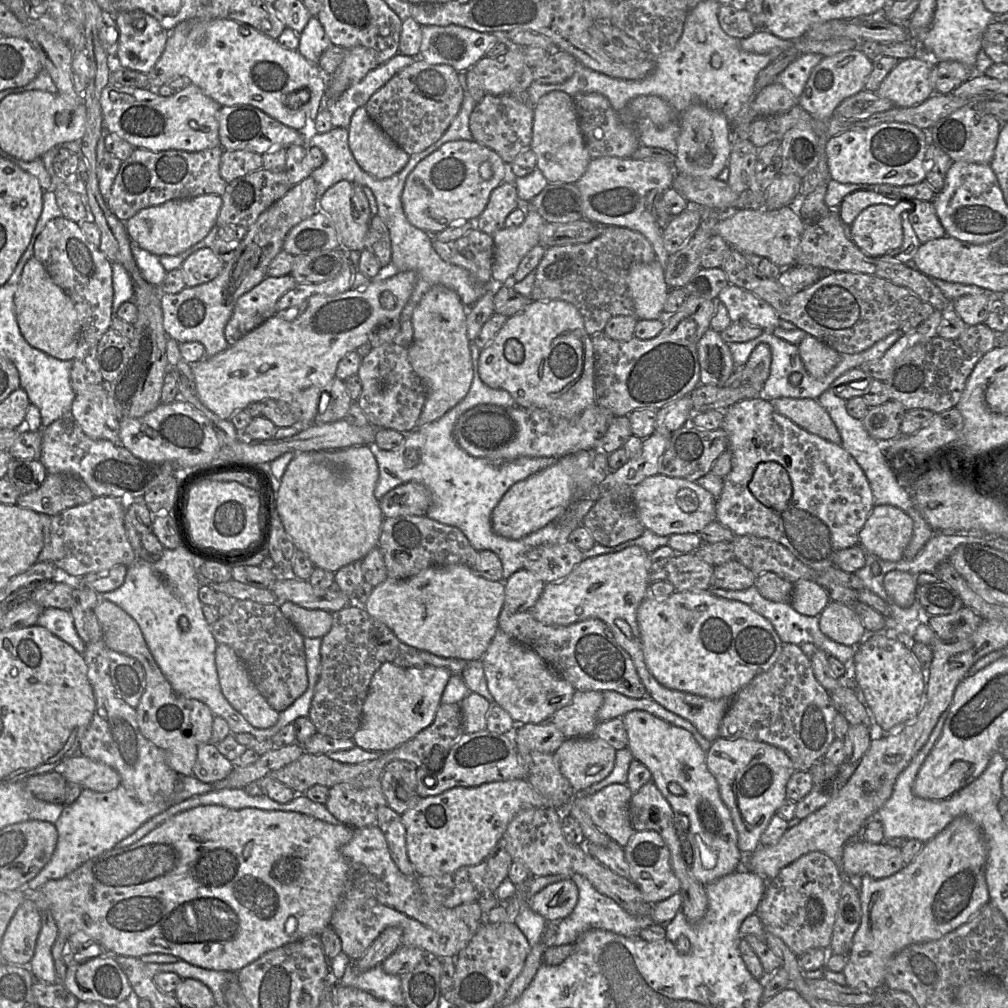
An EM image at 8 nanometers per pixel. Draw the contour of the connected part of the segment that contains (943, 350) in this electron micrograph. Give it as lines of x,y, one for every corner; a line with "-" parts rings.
980,323
967,326
955,339
936,335
916,344
897,360
884,381
890,390
890,400
901,403
906,410
926,409
935,414
956,407
975,365
995,347
996,334
985,323

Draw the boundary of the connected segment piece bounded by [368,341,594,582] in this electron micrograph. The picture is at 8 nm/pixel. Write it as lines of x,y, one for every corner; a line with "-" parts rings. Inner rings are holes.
470,342
473,379
468,393
457,405
439,419
418,427
409,433
404,433
406,434
404,442
397,449
386,451
379,449
375,443
368,445
371,445
371,450
378,464
379,478
374,490
374,495
377,500
379,501
387,492
404,483
417,482
424,485
430,491
432,498
432,503
426,516
442,524
460,529
476,551
490,550
494,552
502,563
502,582
504,582
513,573
523,569
524,555
530,549
540,545
556,545
568,541
570,532
578,525
582,525
581,522
584,515
589,511
594,502
591,499
581,499
570,507
571,511
567,516
559,517
556,520
549,522
543,528
519,540
505,538
493,531
491,523
493,510
509,488
532,474
553,465
557,459
553,457
520,457
502,464
493,464
486,459
471,456
459,446
455,438
455,425
459,417
467,410
481,404
493,404
503,407
517,406
515,400
507,391
490,388
481,380
478,372
480,352
481,349
475,342

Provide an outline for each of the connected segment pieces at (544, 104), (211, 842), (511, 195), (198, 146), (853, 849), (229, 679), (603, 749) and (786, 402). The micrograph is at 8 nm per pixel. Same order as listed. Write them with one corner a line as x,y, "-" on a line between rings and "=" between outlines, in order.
554,90
541,97
534,106
530,148
537,157
536,168
549,183
576,183
591,160
579,126
574,99
569,94
=
199,806
171,817
132,845
113,848
85,862
67,876
48,881
30,896
40,912
51,912
60,934
67,938
83,934
100,943
112,956
140,958
154,953
167,954
201,968
237,973
265,953
310,936
320,936
331,925
348,878
348,865
342,848
352,839
354,831
353,827
342,823
334,825
293,811
=
513,177
496,187
489,198
486,208
474,221
475,227
489,235
504,228
508,215
520,207
=
192,83
181,90
175,90
169,97
160,96
156,90
108,85
101,93
100,105
104,132
118,135
135,148
199,152
220,146
218,118
221,106
=
853,839
844,846
841,872
846,876
845,880
851,875
882,879
894,875
904,866
900,848
884,842
870,843
863,839
=
218,644
215,663
222,693
232,707
255,728
267,729
274,726
279,712
258,691
236,652
229,645
=
595,737
570,738
561,744
553,757
574,791
585,793
611,773
616,750
=
781,397
769,401
776,412
800,428
833,444
841,445
841,436
834,422
818,400

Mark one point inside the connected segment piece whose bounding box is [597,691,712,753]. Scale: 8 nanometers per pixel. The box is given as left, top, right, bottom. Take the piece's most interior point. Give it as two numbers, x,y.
615,705

